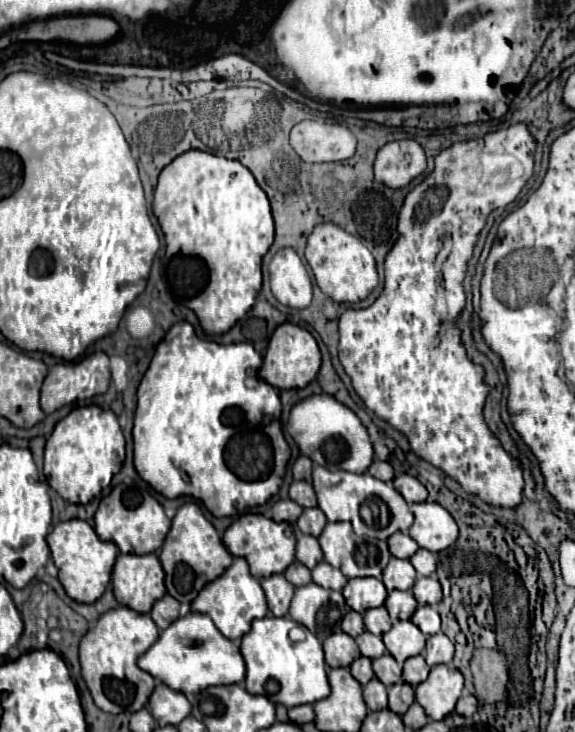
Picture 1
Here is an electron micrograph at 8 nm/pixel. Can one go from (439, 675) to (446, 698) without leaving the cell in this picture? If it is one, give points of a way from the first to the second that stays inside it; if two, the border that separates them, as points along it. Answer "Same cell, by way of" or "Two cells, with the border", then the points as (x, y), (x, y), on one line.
Same cell, by way of (445, 685)

